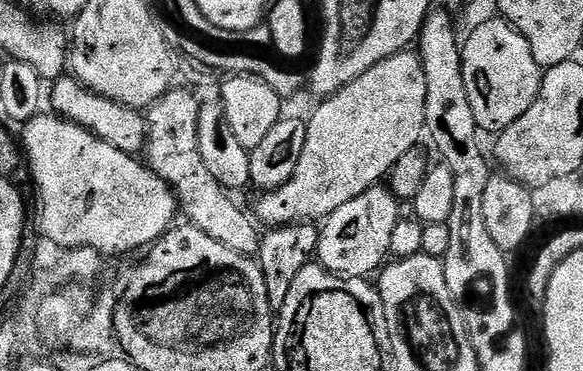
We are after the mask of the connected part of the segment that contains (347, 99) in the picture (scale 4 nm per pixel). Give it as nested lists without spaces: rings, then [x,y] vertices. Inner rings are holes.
[[[405,49],[399,51],[396,55],[386,57],[386,61],[378,61],[378,65],[374,65],[366,73],[362,73],[354,81],[350,81],[341,91],[335,91],[334,94],[327,96],[316,107],[316,112],[312,116],[307,116],[306,122],[306,145],[302,145],[302,157],[298,157],[298,169],[294,169],[294,173],[290,177],[290,181],[286,181],[286,185],[282,185],[273,191],[265,191],[259,197],[256,203],[256,211],[254,215],[257,220],[265,228],[287,227],[290,223],[310,223],[313,221],[323,221],[329,215],[334,213],[334,209],[342,209],[342,205],[346,205],[346,201],[354,201],[354,197],[362,197],[362,193],[366,193],[371,187],[377,186],[391,172],[392,167],[400,160],[405,153],[410,153],[410,149],[414,149],[421,142],[422,136],[425,134],[424,122],[426,121],[426,73],[422,69],[422,61],[419,54],[415,50]]]

